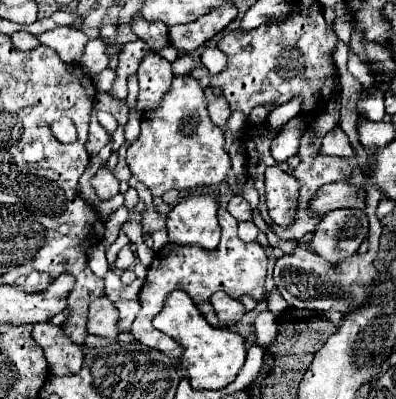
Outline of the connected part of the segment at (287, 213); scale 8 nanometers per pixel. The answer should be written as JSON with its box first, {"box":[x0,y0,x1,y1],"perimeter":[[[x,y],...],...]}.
{"box":[264,165,298,227],"perimeter":[[[277,165],[267,167],[264,189],[268,213],[280,227],[290,227],[296,219],[298,207],[298,181]]]}

